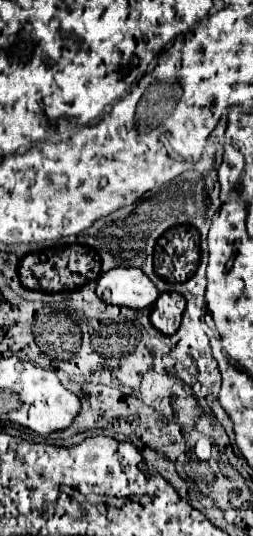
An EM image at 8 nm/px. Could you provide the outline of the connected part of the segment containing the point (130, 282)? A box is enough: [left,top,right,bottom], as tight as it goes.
[97,267,159,309]

